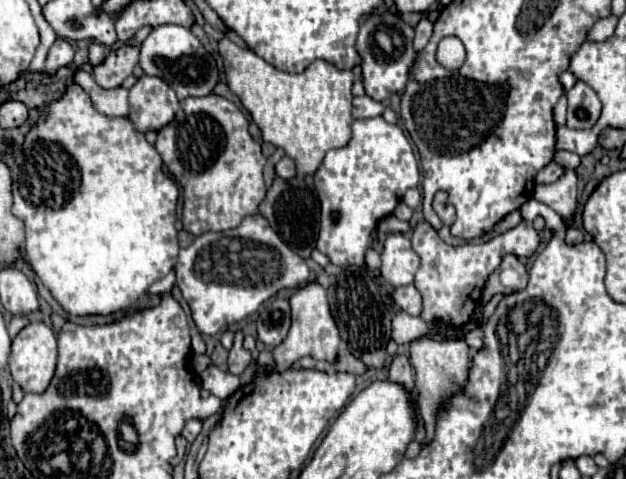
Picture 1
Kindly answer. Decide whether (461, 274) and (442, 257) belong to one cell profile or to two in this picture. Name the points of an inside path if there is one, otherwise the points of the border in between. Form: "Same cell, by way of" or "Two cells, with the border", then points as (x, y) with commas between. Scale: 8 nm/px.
Same cell, by way of (453, 264)

